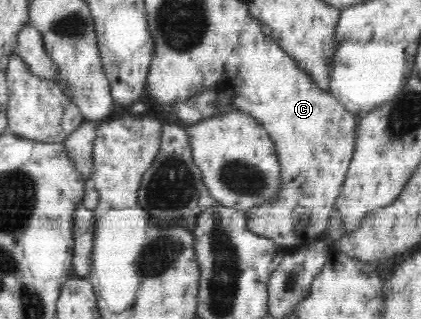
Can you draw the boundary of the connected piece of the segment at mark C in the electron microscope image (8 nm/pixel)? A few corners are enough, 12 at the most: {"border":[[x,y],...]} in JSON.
{"border":[[249,16],[223,88],[269,133],[276,199],[246,228],[327,228],[358,119]]}

